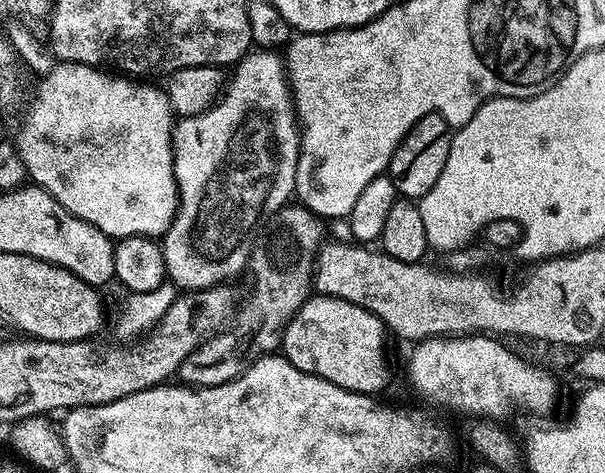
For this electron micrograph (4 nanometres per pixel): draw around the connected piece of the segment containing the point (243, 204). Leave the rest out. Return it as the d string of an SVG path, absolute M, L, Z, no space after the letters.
M252 49L248 54L235 64L233 75L227 76L218 98L211 106L206 107L200 115L190 115L181 118L172 128L172 168L176 178L176 215L172 218L171 225L162 236L162 246L164 249L164 265L168 270L167 278L181 292L204 291L208 287L218 287L221 283L235 280L235 275L240 270L249 266L254 244L252 244L252 234L263 225L264 219L279 216L285 207L289 206L296 189L296 170L298 169L298 157L300 156L300 132L302 130L296 115L296 105L290 82L286 70L286 63L280 59L275 50L272 49Z

